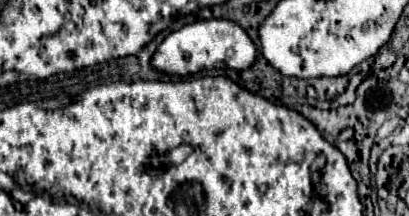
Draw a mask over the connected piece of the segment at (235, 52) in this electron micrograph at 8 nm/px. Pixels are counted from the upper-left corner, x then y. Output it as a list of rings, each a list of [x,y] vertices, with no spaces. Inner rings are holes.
[[[200,20],[194,24],[186,24],[184,28],[172,32],[162,40],[156,48],[150,64],[154,70],[172,74],[172,76],[188,76],[200,70],[214,70],[214,68],[232,68],[244,70],[256,60],[256,46],[248,38],[248,34],[230,20]]]

